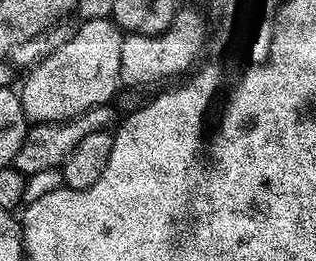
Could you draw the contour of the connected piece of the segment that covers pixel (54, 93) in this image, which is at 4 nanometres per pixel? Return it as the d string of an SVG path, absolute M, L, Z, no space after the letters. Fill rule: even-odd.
M83 20L76 32L48 56L43 57L18 89L21 106L28 121L36 124L61 124L82 112L115 100L115 91L121 88L119 78L121 42L123 36L114 20Z

